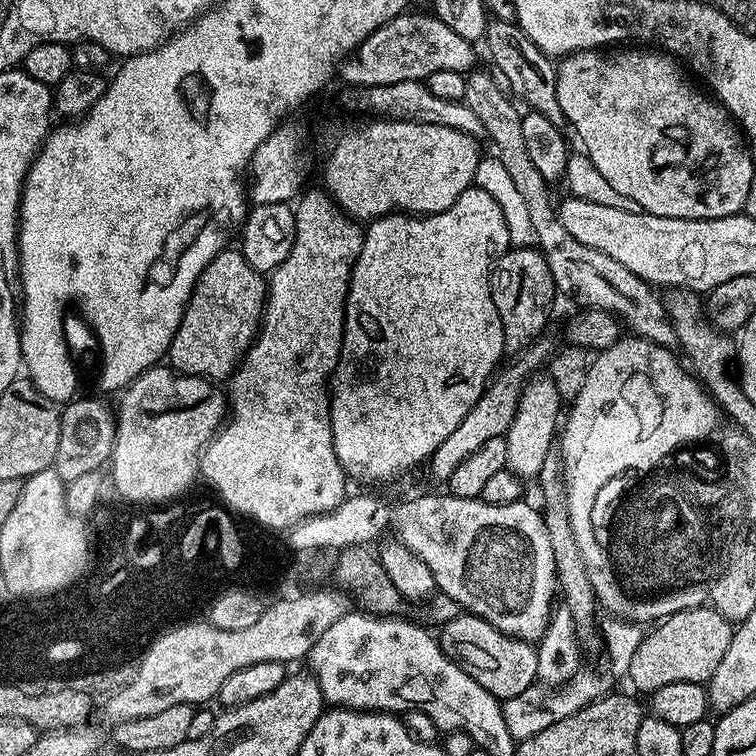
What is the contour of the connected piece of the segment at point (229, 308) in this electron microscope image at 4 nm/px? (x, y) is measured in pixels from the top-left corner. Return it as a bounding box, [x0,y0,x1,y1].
[167,247,265,382]

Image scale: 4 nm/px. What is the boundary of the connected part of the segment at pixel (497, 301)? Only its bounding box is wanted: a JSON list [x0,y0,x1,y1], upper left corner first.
[490,247,558,354]

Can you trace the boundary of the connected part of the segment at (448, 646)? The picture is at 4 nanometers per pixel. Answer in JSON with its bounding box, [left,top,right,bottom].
[438,614,538,702]

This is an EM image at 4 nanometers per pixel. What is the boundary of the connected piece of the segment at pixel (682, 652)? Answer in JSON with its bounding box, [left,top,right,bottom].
[626,606,734,693]

